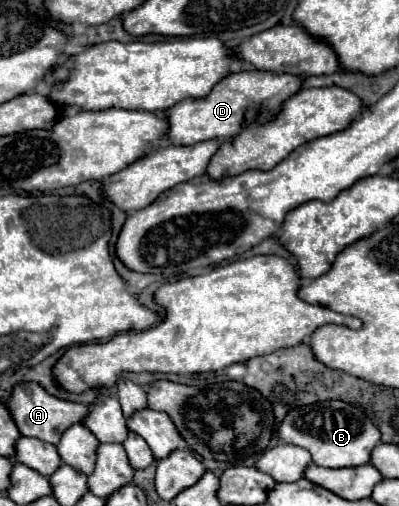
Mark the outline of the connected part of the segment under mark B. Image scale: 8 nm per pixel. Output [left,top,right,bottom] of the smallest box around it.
[278,400,380,468]

